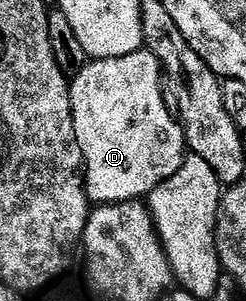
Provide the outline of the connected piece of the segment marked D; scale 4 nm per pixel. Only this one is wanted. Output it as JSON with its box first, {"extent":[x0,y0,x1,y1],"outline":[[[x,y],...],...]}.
{"extent":[68,48,186,204],"outline":[[[141,48],[130,52],[126,56],[117,58],[97,58],[85,62],[78,73],[71,75],[68,91],[70,92],[70,104],[72,105],[72,119],[74,120],[74,136],[78,140],[78,148],[82,148],[84,157],[84,186],[88,190],[88,201],[92,204],[107,204],[109,202],[128,202],[140,200],[152,193],[158,184],[162,184],[184,163],[186,157],[186,143],[184,141],[184,128],[180,125],[177,115],[164,103],[164,90],[160,87],[162,82],[162,67],[160,61],[153,56],[147,48]]]}

